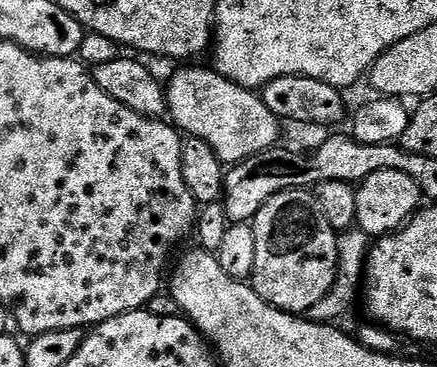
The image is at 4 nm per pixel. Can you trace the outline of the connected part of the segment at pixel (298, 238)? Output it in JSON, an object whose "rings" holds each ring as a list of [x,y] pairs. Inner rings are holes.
{"rings":[[[292,188],[288,192],[279,192],[258,210],[251,221],[254,234],[254,270],[250,277],[253,290],[270,306],[283,312],[304,314],[315,303],[326,297],[326,292],[334,284],[338,248],[338,232],[331,228],[330,222],[322,216],[319,204],[311,191]]]}

